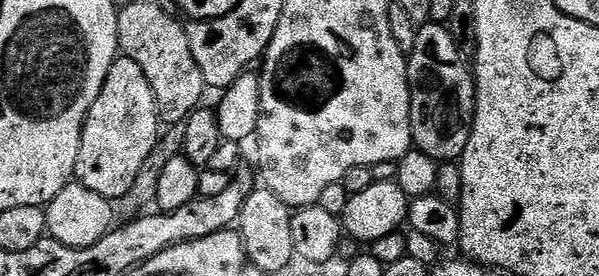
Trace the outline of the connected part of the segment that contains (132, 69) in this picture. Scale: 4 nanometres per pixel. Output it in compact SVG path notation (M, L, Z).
M118 57L107 72L107 80L100 83L95 104L91 104L89 115L79 144L76 181L99 192L99 196L120 200L135 182L139 168L146 163L159 139L159 115L157 101L143 76L143 68L135 60Z

